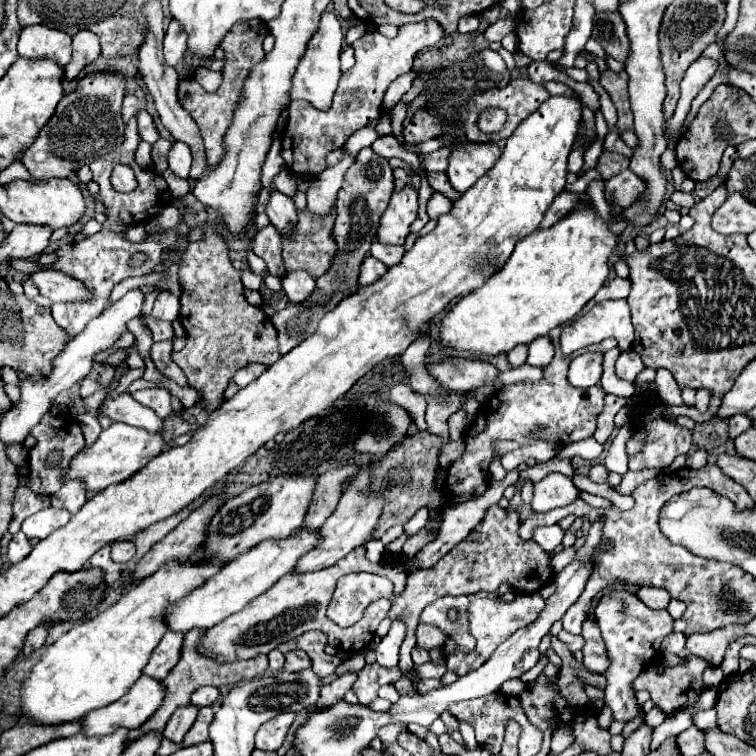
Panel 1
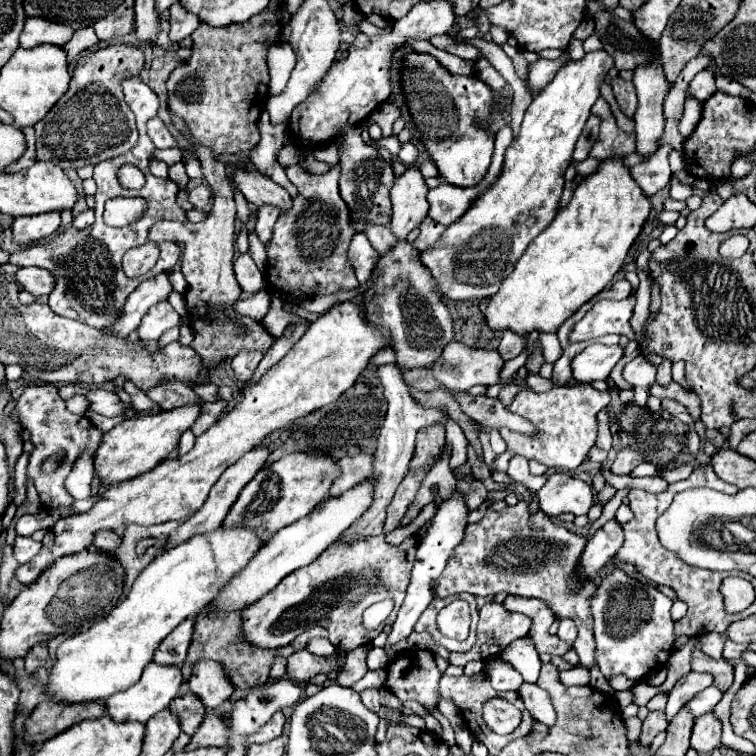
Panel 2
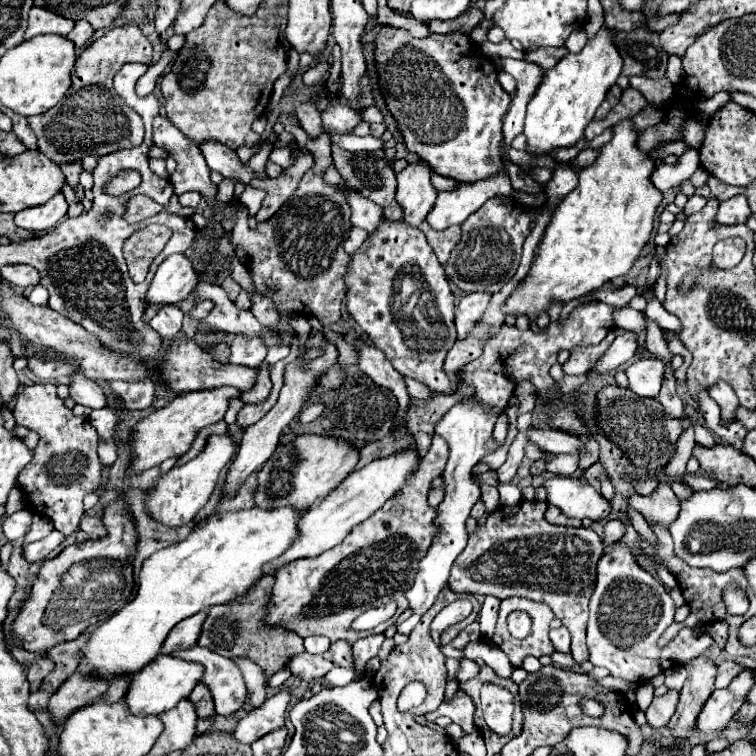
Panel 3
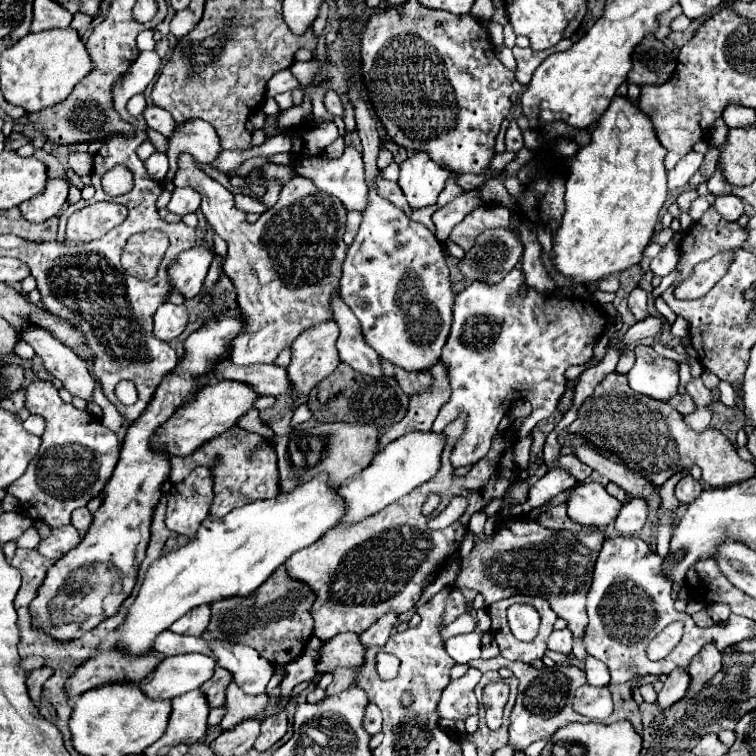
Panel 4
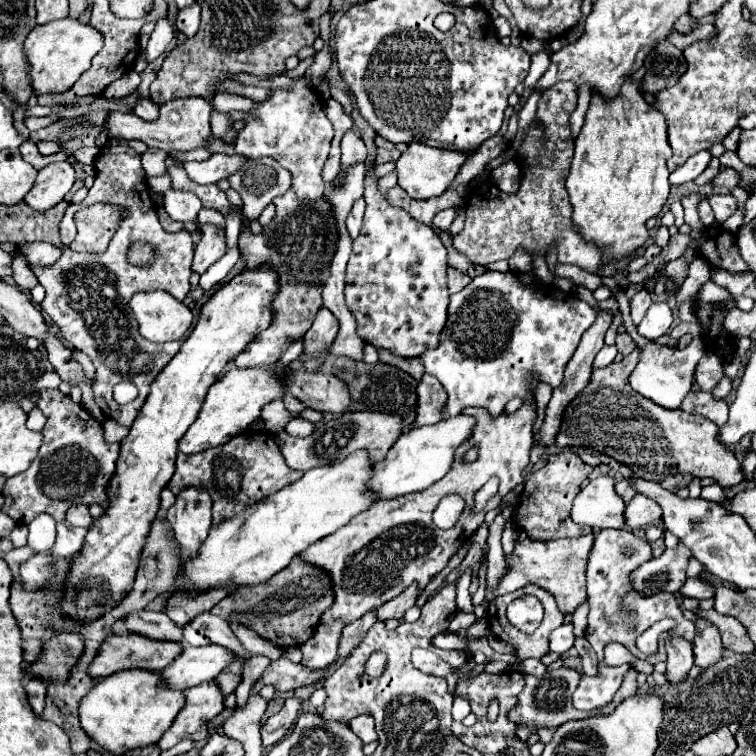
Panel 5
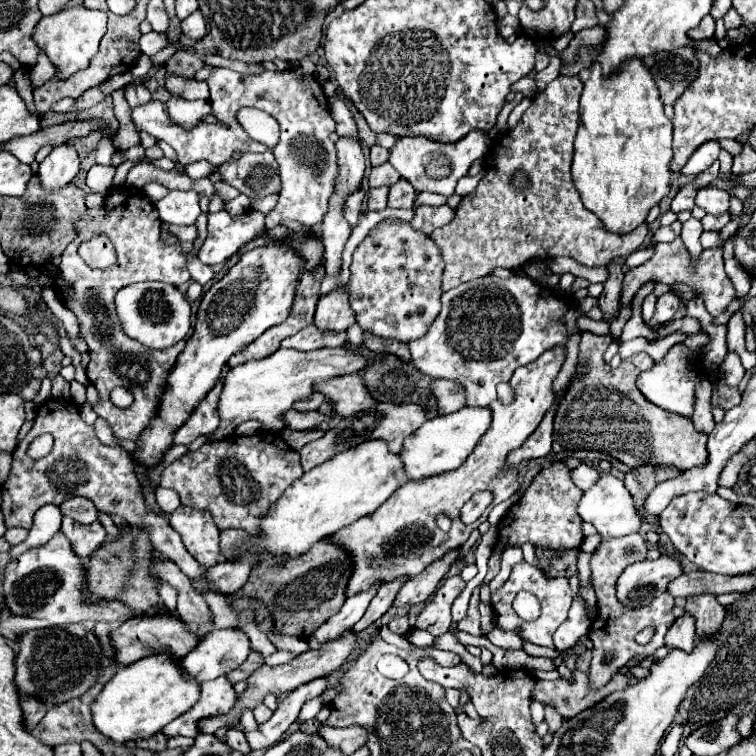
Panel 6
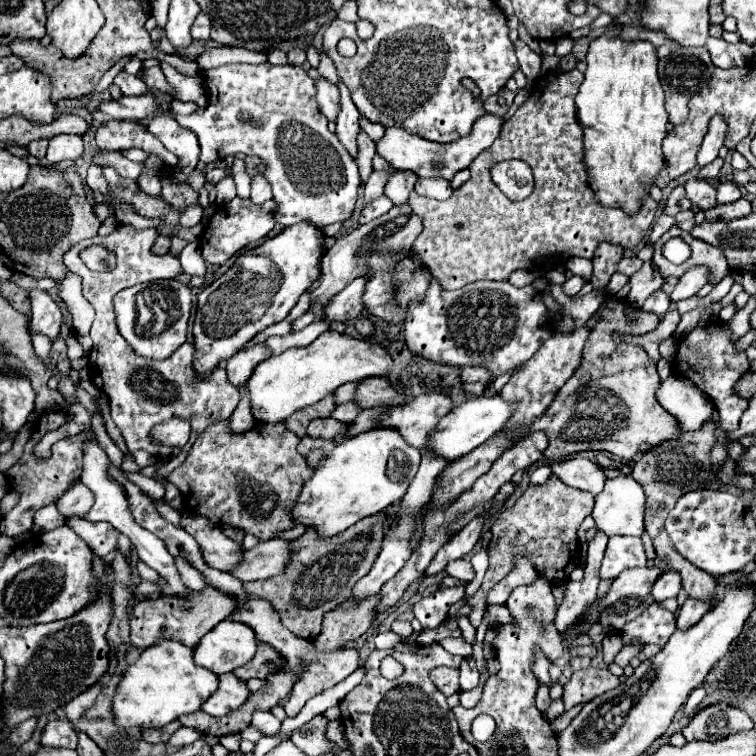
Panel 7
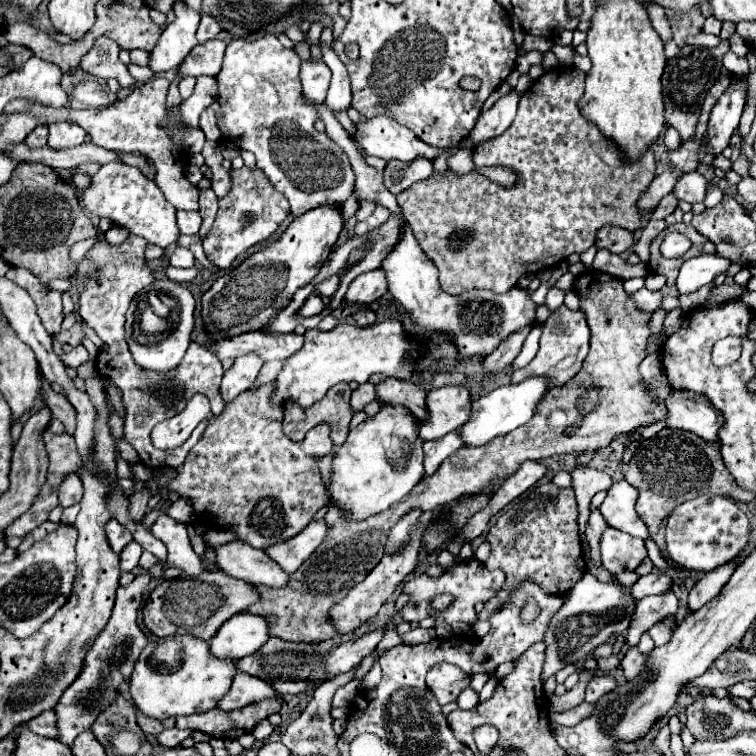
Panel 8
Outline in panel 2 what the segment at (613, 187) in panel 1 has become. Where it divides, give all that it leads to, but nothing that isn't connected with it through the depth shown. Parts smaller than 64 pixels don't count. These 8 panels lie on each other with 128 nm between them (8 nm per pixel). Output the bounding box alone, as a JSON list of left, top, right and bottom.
[630,70,716,198]

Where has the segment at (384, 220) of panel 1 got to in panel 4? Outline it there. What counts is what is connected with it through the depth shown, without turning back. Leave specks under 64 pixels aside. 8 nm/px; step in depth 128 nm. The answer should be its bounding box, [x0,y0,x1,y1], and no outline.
[398,152,450,208]

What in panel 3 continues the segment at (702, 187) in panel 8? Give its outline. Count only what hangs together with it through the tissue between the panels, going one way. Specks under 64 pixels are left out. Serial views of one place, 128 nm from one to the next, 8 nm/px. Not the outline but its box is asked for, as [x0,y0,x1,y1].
[716,196,752,224]

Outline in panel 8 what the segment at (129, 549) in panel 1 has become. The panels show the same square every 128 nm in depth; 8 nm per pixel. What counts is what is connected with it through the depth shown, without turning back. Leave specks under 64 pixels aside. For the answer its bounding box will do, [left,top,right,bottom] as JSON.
[58,474,82,508]

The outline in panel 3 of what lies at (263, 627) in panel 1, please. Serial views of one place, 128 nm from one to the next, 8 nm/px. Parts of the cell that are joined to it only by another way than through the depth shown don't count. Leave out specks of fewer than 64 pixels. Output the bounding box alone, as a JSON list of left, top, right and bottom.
[264,434,448,644]

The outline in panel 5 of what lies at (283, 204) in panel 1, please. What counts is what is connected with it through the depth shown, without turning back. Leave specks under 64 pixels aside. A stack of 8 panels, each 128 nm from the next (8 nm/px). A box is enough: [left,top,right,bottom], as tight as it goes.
[106,98,210,154]

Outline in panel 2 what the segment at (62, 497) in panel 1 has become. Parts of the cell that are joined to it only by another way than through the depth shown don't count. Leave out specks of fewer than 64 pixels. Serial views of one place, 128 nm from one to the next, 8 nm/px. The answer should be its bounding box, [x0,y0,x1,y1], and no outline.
[64,452,94,500]

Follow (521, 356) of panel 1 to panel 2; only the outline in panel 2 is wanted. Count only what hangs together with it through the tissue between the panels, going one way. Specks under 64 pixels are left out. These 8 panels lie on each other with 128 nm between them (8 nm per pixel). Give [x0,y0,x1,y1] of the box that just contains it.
[498,330,526,362]

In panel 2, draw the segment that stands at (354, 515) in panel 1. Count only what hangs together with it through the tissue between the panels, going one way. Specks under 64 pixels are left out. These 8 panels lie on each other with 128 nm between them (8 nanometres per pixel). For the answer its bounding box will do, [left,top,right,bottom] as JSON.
[340,366,446,542]

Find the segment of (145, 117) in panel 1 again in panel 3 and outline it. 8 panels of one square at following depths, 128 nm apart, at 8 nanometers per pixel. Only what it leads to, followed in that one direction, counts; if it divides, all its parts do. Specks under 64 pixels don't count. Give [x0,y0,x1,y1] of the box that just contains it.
[152,116,216,210]

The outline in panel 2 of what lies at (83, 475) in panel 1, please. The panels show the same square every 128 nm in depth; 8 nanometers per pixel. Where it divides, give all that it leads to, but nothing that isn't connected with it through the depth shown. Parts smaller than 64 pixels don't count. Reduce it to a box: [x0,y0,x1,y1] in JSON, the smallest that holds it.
[94,406,198,486]

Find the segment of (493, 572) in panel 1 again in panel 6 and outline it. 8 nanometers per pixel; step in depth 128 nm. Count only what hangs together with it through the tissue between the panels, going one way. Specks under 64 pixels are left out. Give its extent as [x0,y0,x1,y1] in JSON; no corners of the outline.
[534,546,582,578]

